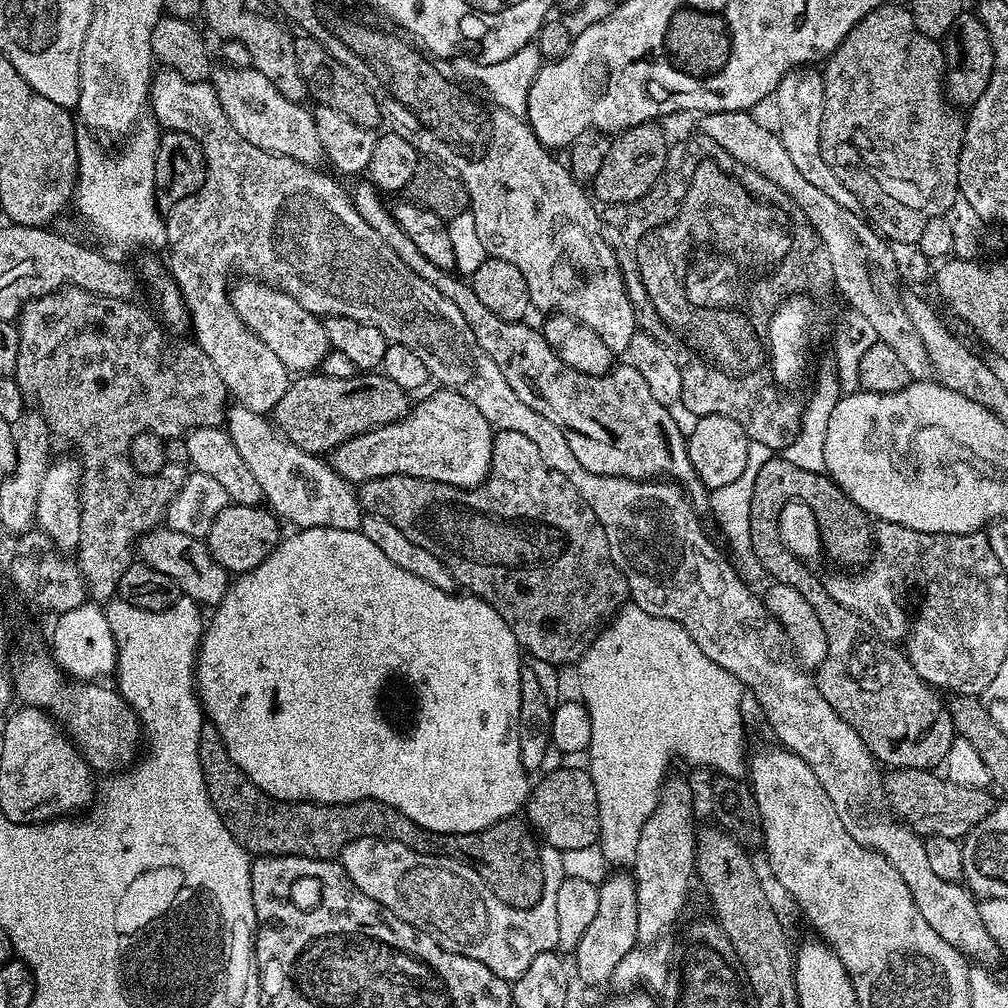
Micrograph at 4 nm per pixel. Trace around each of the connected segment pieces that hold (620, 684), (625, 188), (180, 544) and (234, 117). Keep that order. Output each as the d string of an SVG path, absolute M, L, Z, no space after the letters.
M631 602L625 604L613 617L608 627L596 636L594 642L584 652L583 658L577 661L576 670L578 670L578 690L580 692L578 694L590 714L591 738L596 742L586 754L586 759L588 759L586 769L589 775L592 776L594 788L597 790L598 822L600 823L598 845L609 865L631 865L636 859L638 838L642 838L642 826L646 826L646 818L650 818L654 806L660 801L660 790L669 775L668 763L671 762L672 755L676 754L694 766L718 768L716 770L719 775L736 779L743 779L747 775L748 754L745 754L744 724L740 710L744 687L732 674L706 657L706 654L702 652L702 648L694 642L689 632L680 623L676 623L672 619L658 618L656 615L647 614L646 610L642 610L637 604Z
M649 122L627 128L613 139L616 141L612 145L607 145L602 166L599 167L597 176L590 183L591 191L601 205L611 206L634 202L645 196L658 182L666 166L670 147L670 140L664 137L660 126L659 123Z
M167 526L153 528L140 537L138 556L143 563L158 570L158 574L166 574L166 578L173 580L180 587L181 593L195 600L197 605L219 606L228 593L230 573L218 562L214 562L207 543L199 536L178 534L178 530Z
M220 68L214 72L214 87L218 94L218 102L234 130L250 142L250 146L258 146L258 150L273 152L286 158L294 158L309 166L320 166L326 157L322 150L322 141L318 139L316 117L311 111L304 109L303 103L286 98L257 68Z

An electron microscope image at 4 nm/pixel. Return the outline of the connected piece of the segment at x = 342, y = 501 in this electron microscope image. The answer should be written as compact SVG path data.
M239 406L227 409L226 431L238 448L242 462L246 462L250 474L254 474L254 482L258 482L260 495L266 501L267 507L281 521L289 520L296 524L292 526L297 529L359 529L362 509L357 493L333 470L327 459L285 440L267 415Z

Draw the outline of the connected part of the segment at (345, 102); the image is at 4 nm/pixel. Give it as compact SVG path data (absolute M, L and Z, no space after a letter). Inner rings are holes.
M307 34L297 35L294 39L294 54L298 58L298 70L302 70L302 78L306 78L308 95L317 105L338 110L338 114L346 114L350 122L358 122L363 128L379 129L382 113L374 94L366 86L358 74L354 74L342 62L338 62L325 53L322 47L313 36Z

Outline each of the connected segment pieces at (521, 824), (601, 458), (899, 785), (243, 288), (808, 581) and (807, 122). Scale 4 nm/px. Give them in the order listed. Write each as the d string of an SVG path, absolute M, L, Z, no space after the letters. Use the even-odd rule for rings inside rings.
M205 726L200 729L198 758L202 762L202 778L210 794L210 802L222 818L226 830L244 847L244 851L253 857L258 856L301 856L311 860L336 860L343 848L358 838L378 838L393 840L402 846L410 846L418 854L427 856L449 856L463 864L470 864L482 870L484 881L494 890L494 894L506 906L511 908L533 908L542 898L544 889L544 871L540 861L540 844L533 829L523 819L509 818L500 820L481 832L454 834L452 832L428 832L418 826L406 814L386 802L377 800L355 800L349 804L313 804L311 802L293 802L291 800L274 800L254 783L245 772L228 757L226 746L220 741L215 728Z
M367 178L361 179L360 182L356 192L354 191L354 203L358 214L362 214L364 221L381 236L386 246L390 246L390 250L394 250L394 254L398 254L398 258L402 258L402 262L406 262L410 270L414 270L414 274L418 274L418 278L430 282L430 286L434 286L438 294L450 298L450 302L458 306L462 318L466 318L466 326L470 326L474 338L478 338L478 346L482 346L482 350L490 354L490 362L494 362L494 366L502 370L502 378L510 382L510 390L514 390L514 394L518 394L518 398L522 398L522 402L526 402L530 410L538 410L542 418L554 422L554 426L564 431L566 442L570 442L570 451L574 453L574 458L578 458L583 468L590 470L590 474L621 476L627 480L641 482L648 482L653 478L667 478L669 481L679 483L697 513L704 514L709 511L710 492L700 481L690 462L685 429L680 429L679 422L672 417L673 409L653 397L649 383L638 374L634 366L624 362L621 363L621 368L620 365L613 367L612 371L604 376L582 374L566 366L566 362L562 362L562 358L558 358L558 354L550 350L550 342L546 342L539 327L531 328L528 322L503 320L498 318L498 314L490 314L489 308L478 299L478 294L474 294L471 283L464 281L463 284L460 281L463 279L459 275L444 272L438 266L434 266L434 262L430 262L430 258L426 258L418 251L418 246L414 246L413 240L406 235L406 230L398 226L398 222L392 217L391 207L387 203L384 205L385 197L380 189L375 188L372 181Z
M897 768L891 774L893 776L886 780L891 815L907 824L920 837L941 836L960 840L992 813L994 799L988 788L958 786L952 779L935 776L935 771L926 768Z
M240 278L230 288L230 299L238 318L287 366L292 374L312 374L321 367L330 351L324 320L306 310L290 294L279 292L260 280Z
M773 456L759 467L750 498L750 540L765 575L775 583L793 587L810 603L814 614L824 616L824 608L839 608L841 604L834 601L824 589L821 579L784 546L779 532L782 508L786 503L799 502L807 511L810 509L816 513L816 522L822 528L820 538L829 556L853 568L867 565L872 557L874 524L868 512L854 503L831 476L824 472L804 470L797 461L790 460Z
M801 66L793 68L785 74L782 82L776 87L774 101L780 107L780 128L778 135L782 146L794 161L794 167L811 185L827 193L828 197L834 198L838 206L846 206L846 210L854 213L861 211L862 205L850 190L826 166L826 158L822 158L822 142L820 141L820 127L822 126L822 114L824 113L824 73L812 66ZM816 71L816 72L815 72Z

